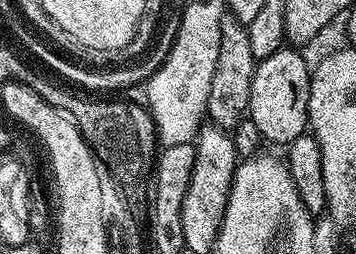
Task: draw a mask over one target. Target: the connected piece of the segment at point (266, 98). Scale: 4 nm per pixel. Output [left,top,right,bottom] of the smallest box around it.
[249,45,312,145]

